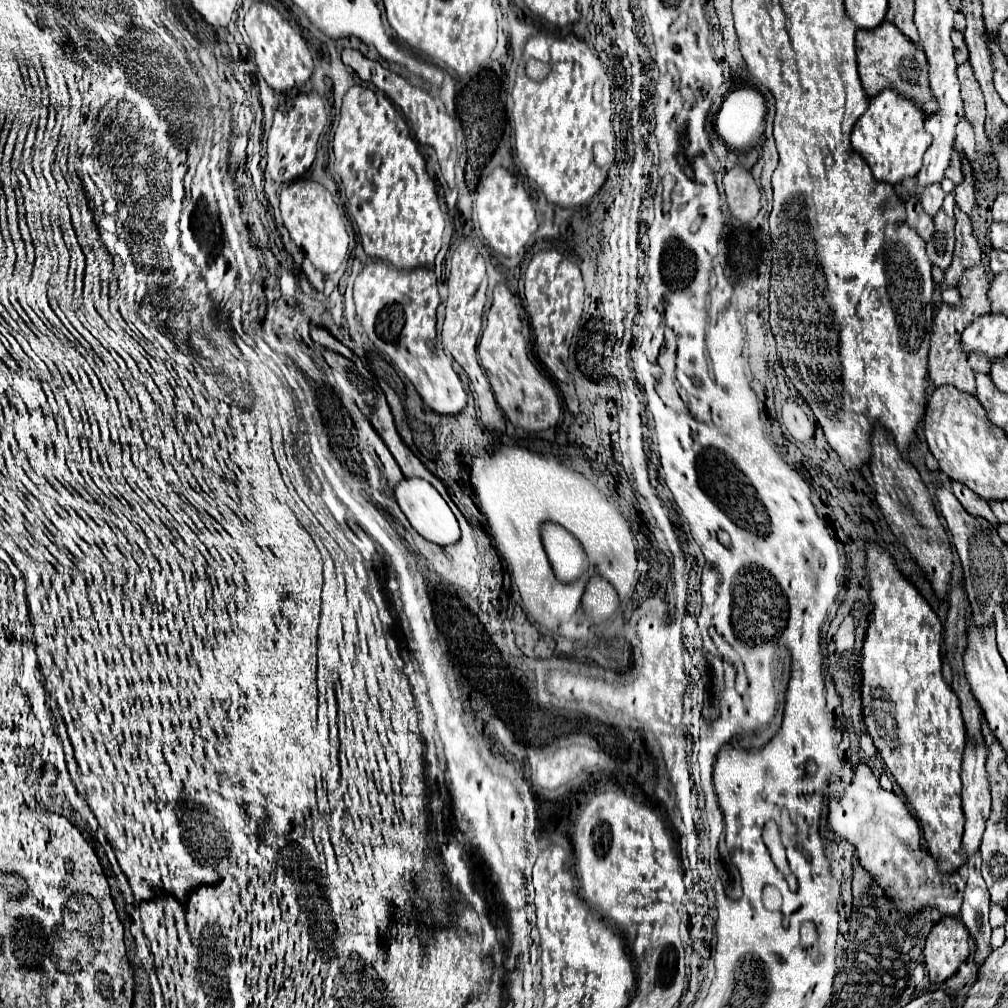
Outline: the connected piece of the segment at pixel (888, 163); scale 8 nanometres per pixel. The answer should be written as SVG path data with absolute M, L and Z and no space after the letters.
M882 90L872 98L868 110L858 118L852 130L852 148L866 160L872 176L888 184L898 184L904 178L916 176L930 142L932 138L924 130L924 112L894 90Z

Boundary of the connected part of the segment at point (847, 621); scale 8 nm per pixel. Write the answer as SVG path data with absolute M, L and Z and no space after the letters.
M846 616L840 624L838 634L836 634L836 648L838 648L838 652L854 648L854 622L852 622L852 616Z

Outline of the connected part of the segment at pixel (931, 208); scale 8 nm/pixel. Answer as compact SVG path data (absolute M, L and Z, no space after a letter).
M930 184L930 186L926 186L924 192L922 192L922 196L920 196L920 204L922 204L924 212L930 214L930 216L936 216L938 210L942 208L944 196L946 196L946 194L942 192L940 184Z

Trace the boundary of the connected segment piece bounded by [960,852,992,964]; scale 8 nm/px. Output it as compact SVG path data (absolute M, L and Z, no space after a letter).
M978 852L968 858L968 884L964 890L964 902L960 910L960 920L968 928L970 936L976 942L976 962L982 964L990 954L990 922L988 922L988 912L990 912L990 894L986 890L986 882L980 874L980 858Z

